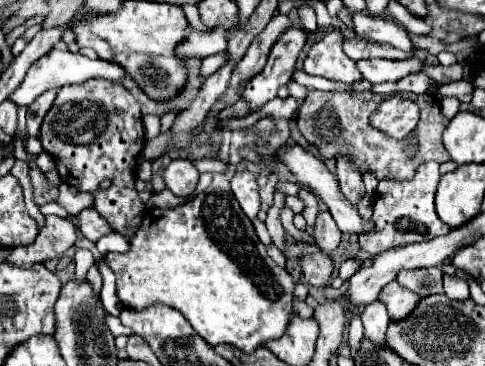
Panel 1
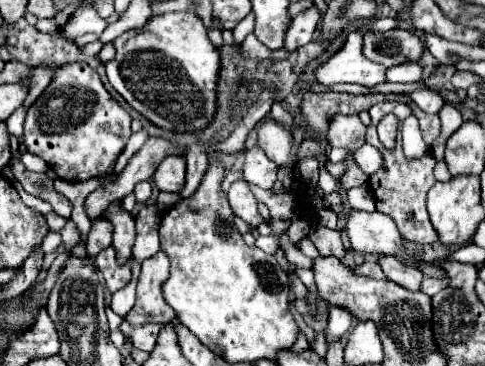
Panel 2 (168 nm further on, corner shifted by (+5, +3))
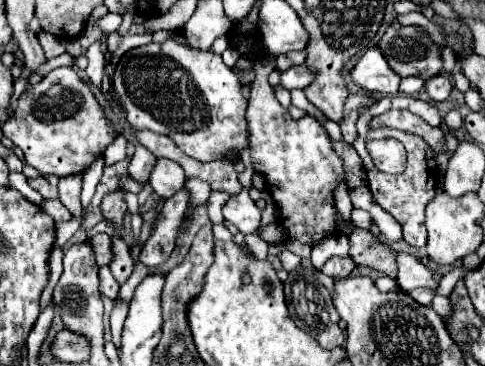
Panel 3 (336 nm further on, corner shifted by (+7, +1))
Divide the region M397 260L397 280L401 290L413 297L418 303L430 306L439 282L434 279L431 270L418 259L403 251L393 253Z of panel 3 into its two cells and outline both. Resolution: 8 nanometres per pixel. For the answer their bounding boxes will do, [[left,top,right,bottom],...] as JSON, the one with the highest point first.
[[393,251,439,294],[408,288,435,306]]

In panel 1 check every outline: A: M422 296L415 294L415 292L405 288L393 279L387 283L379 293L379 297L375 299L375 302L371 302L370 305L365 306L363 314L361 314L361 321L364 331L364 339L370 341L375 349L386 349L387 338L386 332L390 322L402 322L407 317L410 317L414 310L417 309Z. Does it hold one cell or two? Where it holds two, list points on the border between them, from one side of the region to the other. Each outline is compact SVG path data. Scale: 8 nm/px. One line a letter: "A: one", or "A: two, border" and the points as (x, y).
A: two, border (375, 299), (386, 308), (390, 321)

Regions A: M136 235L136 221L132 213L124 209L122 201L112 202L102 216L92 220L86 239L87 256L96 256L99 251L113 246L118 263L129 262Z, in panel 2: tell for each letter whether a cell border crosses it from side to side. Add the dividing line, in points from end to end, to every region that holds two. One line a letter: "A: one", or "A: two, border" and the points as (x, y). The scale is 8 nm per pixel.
A: two, border (101, 217), (112, 226), (111, 245)

